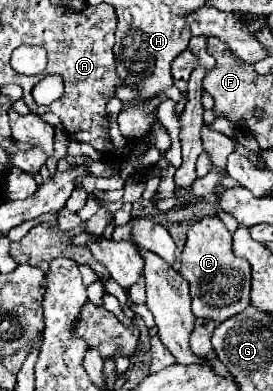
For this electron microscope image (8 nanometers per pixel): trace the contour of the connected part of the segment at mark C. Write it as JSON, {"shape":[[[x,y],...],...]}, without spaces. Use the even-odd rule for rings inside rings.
{"shape":[[[216,215],[202,217],[188,229],[178,273],[190,285],[192,311],[196,317],[222,323],[250,305],[250,263],[234,255],[232,233]]]}

